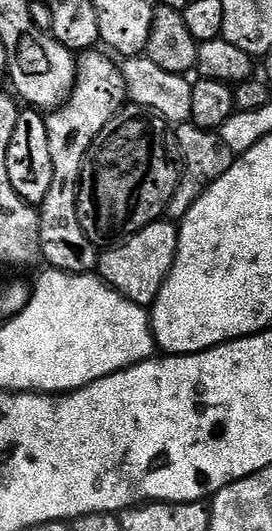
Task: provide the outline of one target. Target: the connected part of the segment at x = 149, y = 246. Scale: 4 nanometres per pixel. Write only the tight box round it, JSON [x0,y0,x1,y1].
[96,221,179,307]

